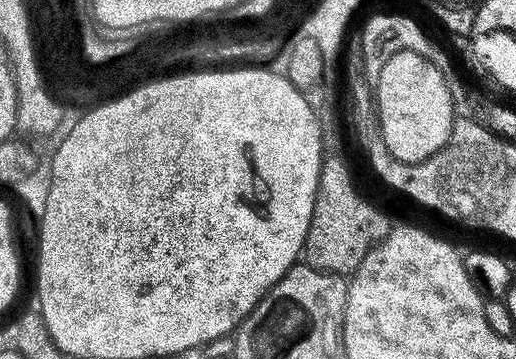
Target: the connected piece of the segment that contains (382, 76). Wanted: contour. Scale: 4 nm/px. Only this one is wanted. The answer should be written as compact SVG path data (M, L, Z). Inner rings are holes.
M390 52L375 76L375 99L385 149L399 162L423 162L449 141L453 129L454 89L427 58L414 52Z

